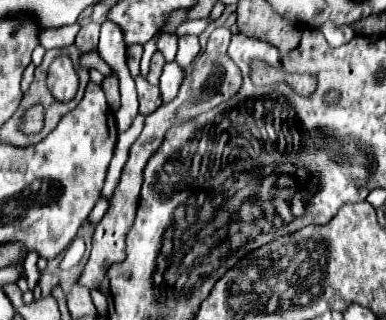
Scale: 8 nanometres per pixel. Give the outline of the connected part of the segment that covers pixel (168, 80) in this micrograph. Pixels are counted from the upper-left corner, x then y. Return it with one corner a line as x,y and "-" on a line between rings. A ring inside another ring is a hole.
174,61
164,65
162,77
160,77
160,91
162,91
162,101
164,103
170,103
176,97
182,79
184,79
184,71

